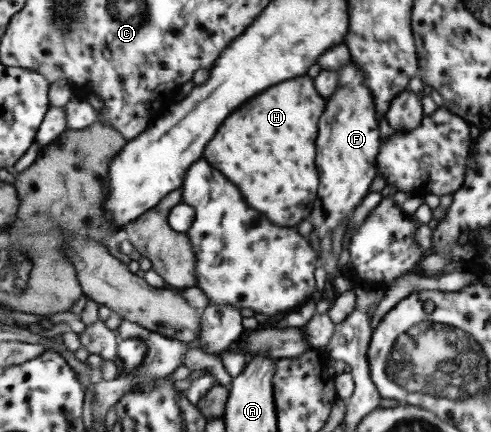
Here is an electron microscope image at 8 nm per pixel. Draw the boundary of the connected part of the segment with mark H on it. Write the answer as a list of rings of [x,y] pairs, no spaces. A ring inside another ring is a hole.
[[[305,75],[299,79],[291,79],[287,83],[279,83],[275,87],[269,87],[249,103],[245,103],[223,127],[219,129],[219,135],[210,141],[204,154],[204,158],[221,170],[239,189],[243,189],[243,195],[247,195],[247,201],[257,211],[265,213],[271,222],[283,227],[293,227],[301,223],[303,219],[310,219],[313,205],[318,200],[319,171],[317,171],[317,135],[319,135],[319,119],[325,111],[327,99],[319,95],[315,81]]]

